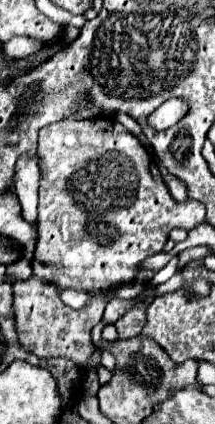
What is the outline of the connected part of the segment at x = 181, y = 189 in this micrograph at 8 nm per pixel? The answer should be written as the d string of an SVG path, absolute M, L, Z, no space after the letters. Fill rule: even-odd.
M174 178L167 183L167 187L175 200L182 202L187 199L187 188L183 181Z

